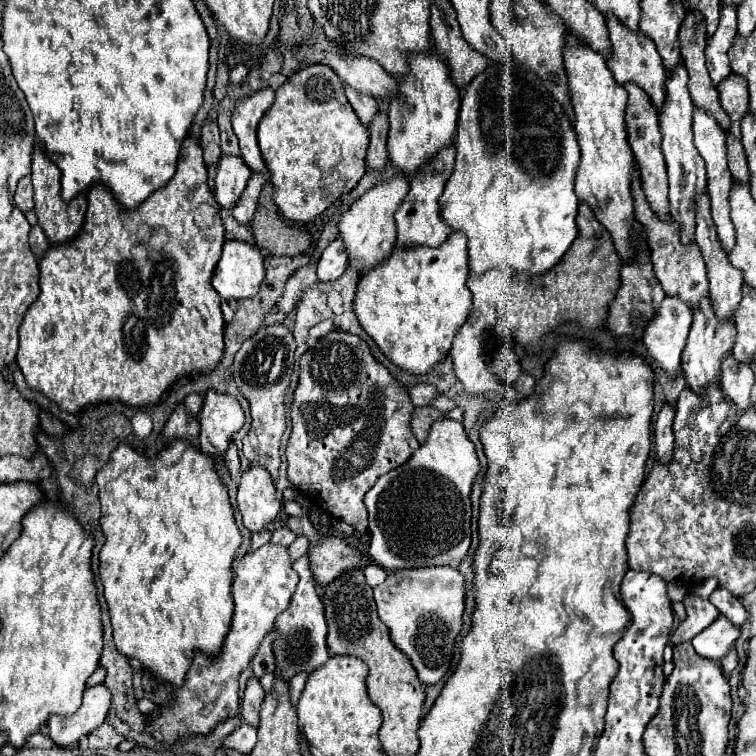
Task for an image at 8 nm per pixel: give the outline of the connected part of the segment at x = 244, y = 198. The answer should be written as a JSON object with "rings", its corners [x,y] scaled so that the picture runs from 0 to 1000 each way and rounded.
{"rings":[[[333,228],[317,265],[312,267],[312,275],[307,275],[307,286],[312,291],[317,291],[320,296],[331,296],[336,280],[339,280],[339,265],[341,265],[341,257],[347,251],[347,243],[357,235],[357,230],[341,230],[341,228]]]}

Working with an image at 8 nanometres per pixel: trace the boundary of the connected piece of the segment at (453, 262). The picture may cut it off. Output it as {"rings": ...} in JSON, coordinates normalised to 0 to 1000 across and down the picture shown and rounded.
{"rings":[[[595,307],[593,317],[582,328],[519,328],[519,339],[508,349],[497,349],[492,360],[481,360],[474,370],[468,392],[468,415],[487,444],[500,460],[532,489],[545,495],[566,495],[577,479],[587,476],[603,437],[614,429],[622,407],[624,389],[616,378],[619,368],[619,331],[616,312],[611,307]]]}

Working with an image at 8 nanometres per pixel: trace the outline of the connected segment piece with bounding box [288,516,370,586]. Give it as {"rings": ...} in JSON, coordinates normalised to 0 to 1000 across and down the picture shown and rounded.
{"rings":[[[407,683],[381,685],[381,698],[410,714],[410,754],[415,759],[415,767],[426,775],[437,772],[458,754],[474,754],[479,751],[479,746],[484,749],[489,743],[460,714],[450,709],[431,709],[423,714]]]}

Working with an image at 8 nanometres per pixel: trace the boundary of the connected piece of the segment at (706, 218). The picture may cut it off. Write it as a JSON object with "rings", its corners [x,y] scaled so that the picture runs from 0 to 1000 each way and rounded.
{"rings":[[[931,254],[931,259],[926,259],[926,270],[921,270],[921,320],[929,331],[931,347],[934,347],[934,362],[937,362],[937,373],[939,373],[939,392],[944,399],[944,410],[952,421],[966,421],[974,402],[981,394],[981,360],[976,354],[968,354],[963,336],[958,333],[958,328],[952,328],[952,317],[947,317],[947,296],[942,296],[942,283],[939,283],[939,265],[937,257]]]}

